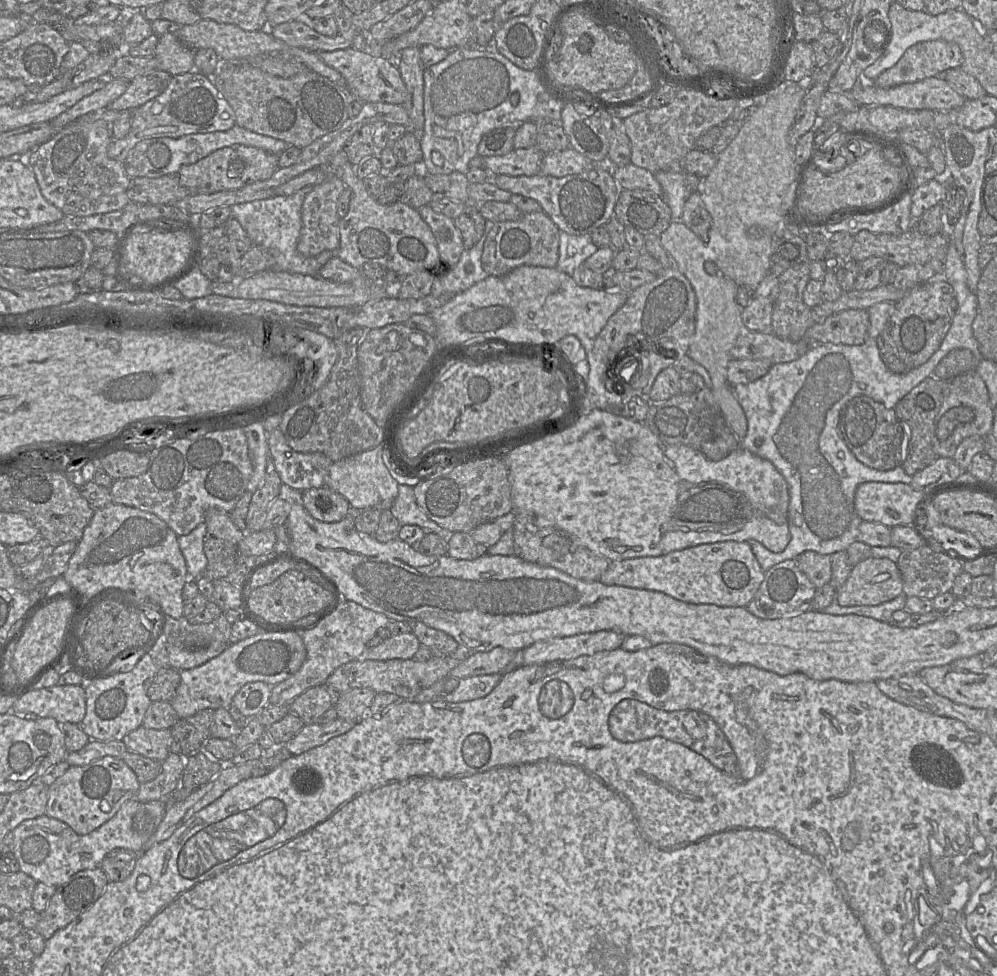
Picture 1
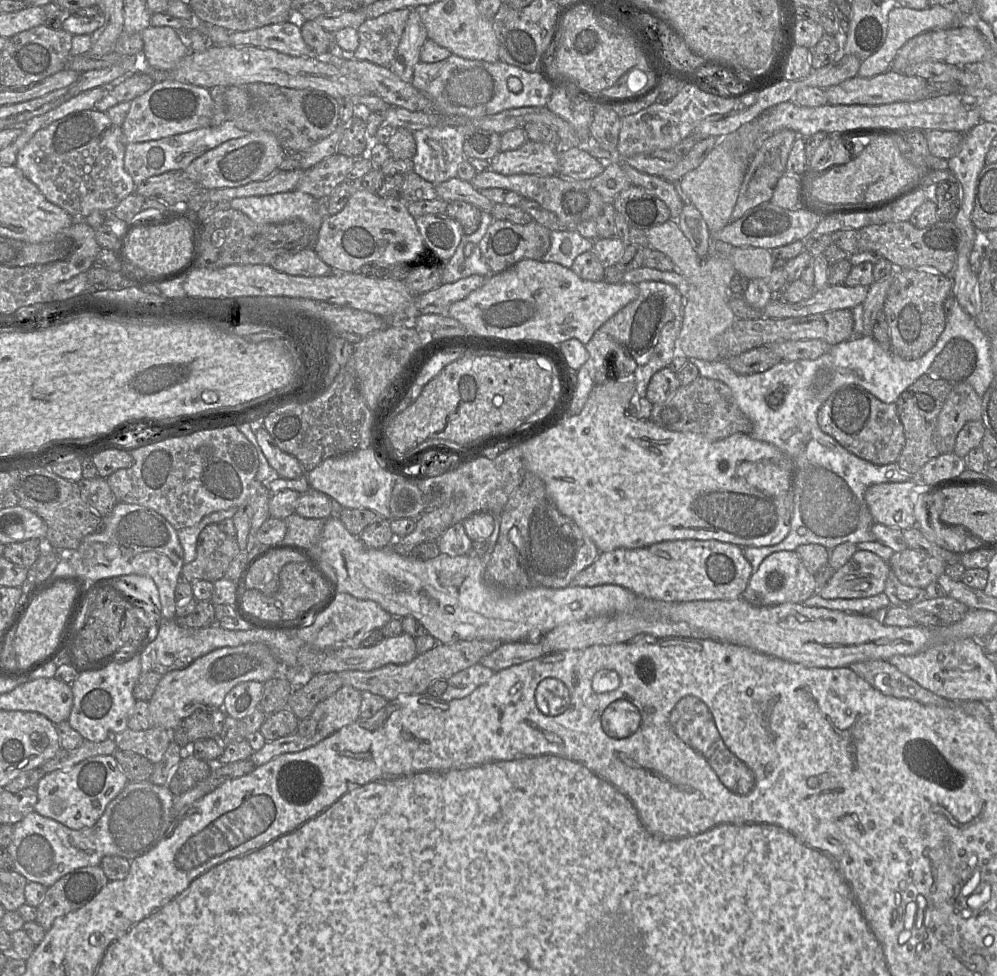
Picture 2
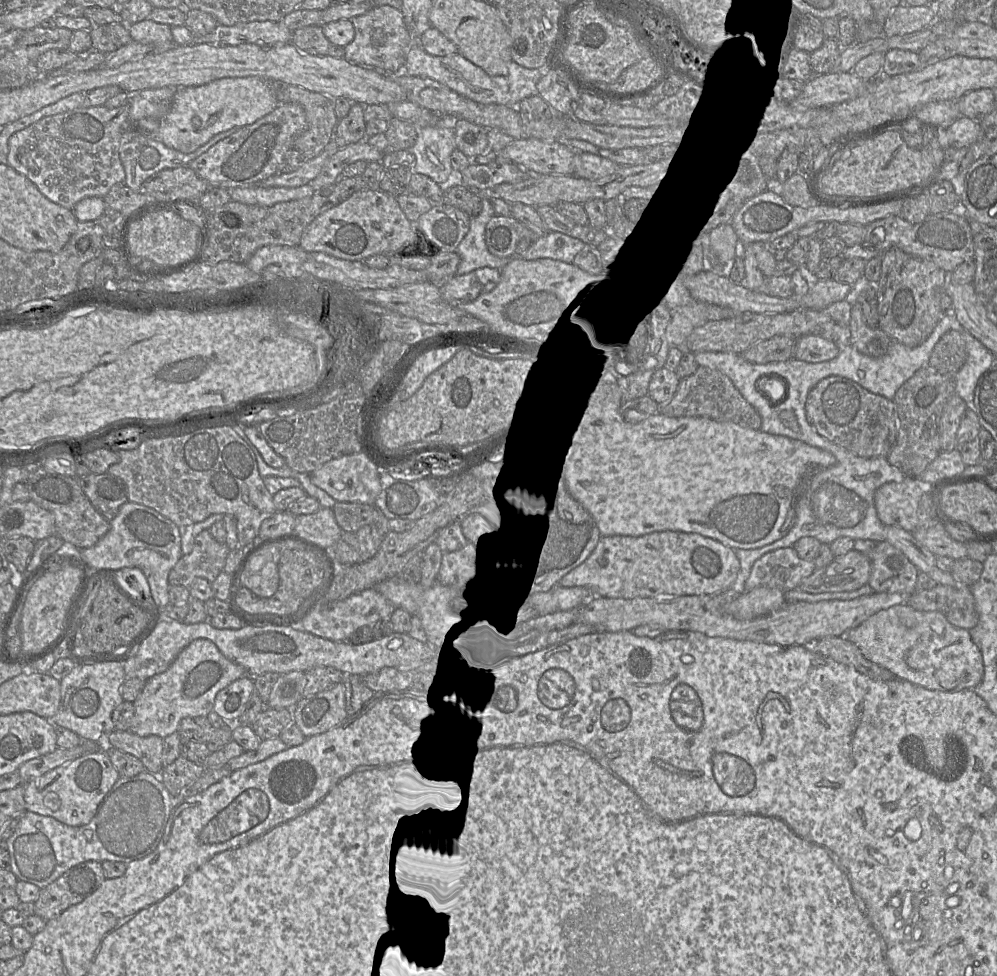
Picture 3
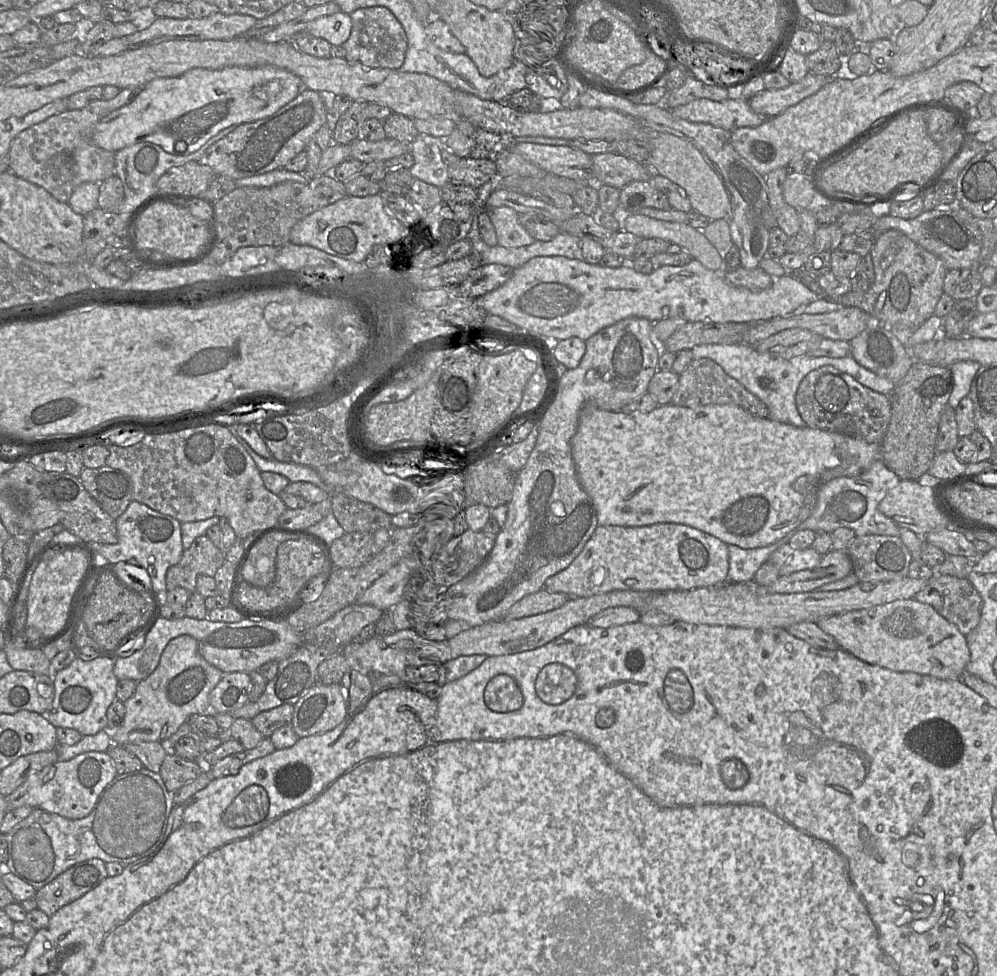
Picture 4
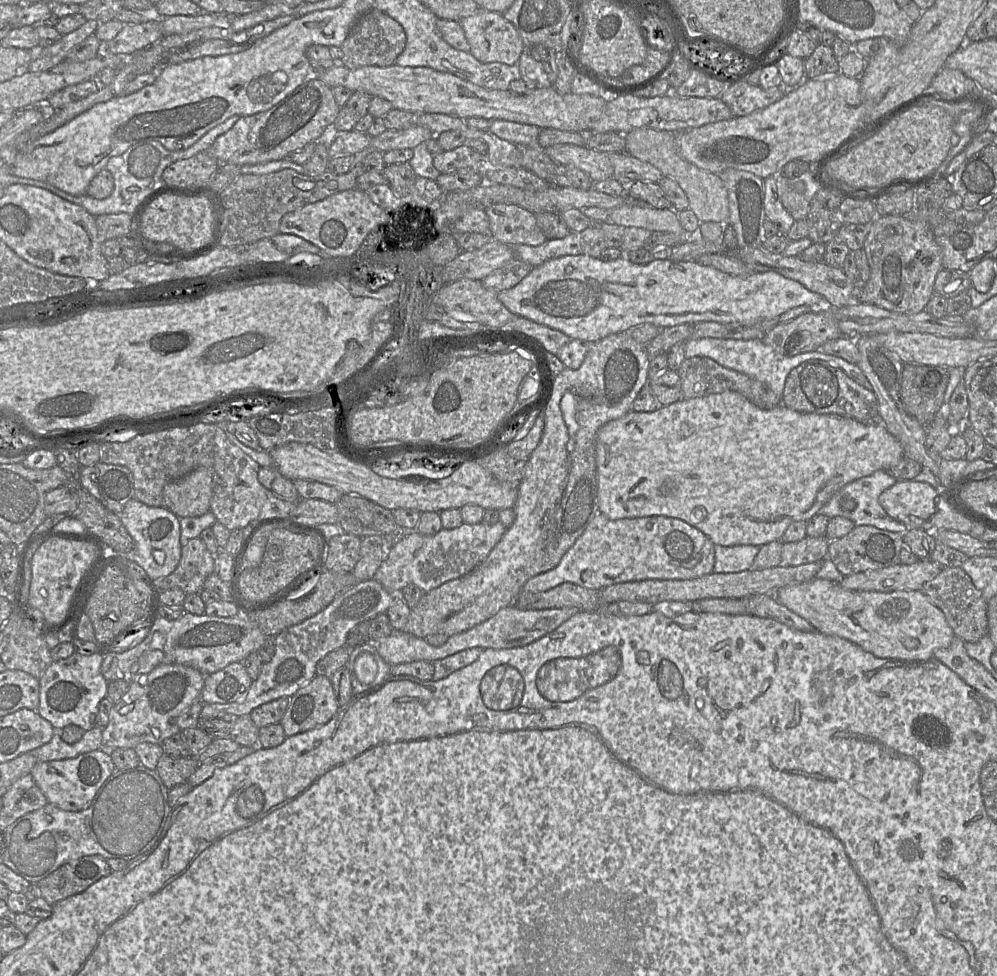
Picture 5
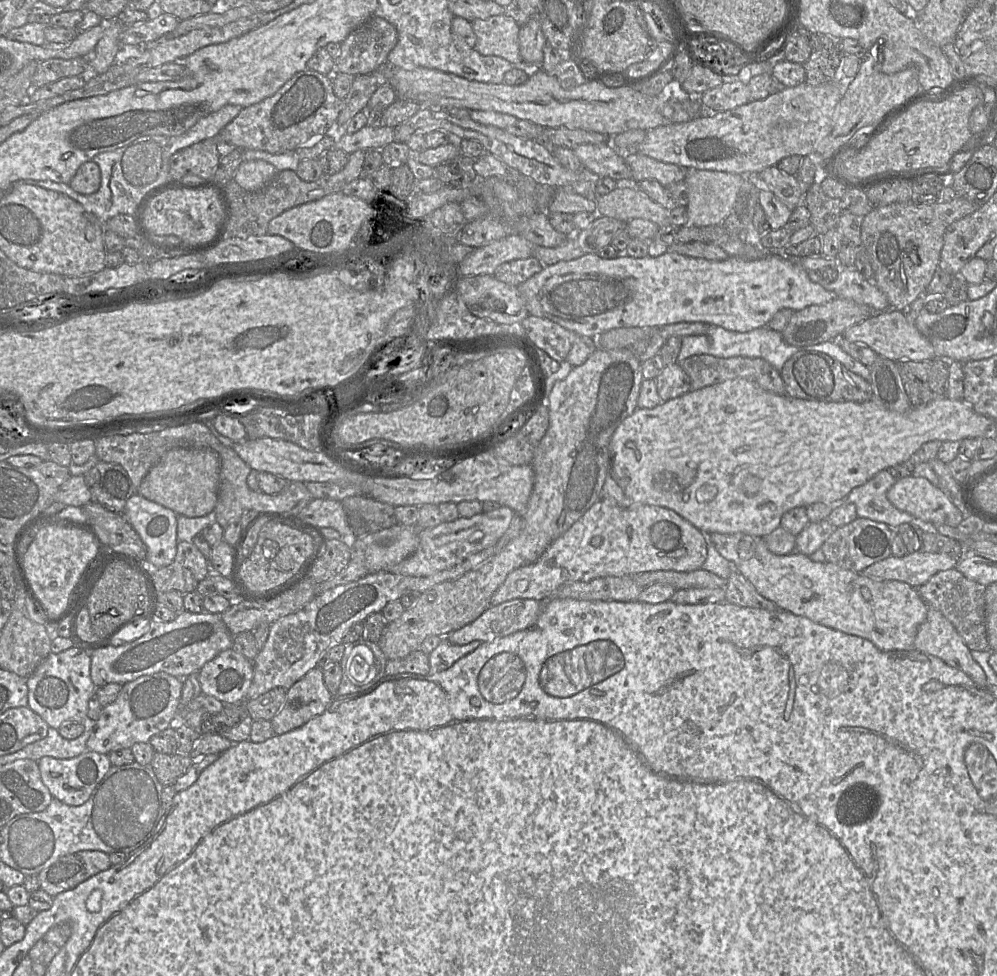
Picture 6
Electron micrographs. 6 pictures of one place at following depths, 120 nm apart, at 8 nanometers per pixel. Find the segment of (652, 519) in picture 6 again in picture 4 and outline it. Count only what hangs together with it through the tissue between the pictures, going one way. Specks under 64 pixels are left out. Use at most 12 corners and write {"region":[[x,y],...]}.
{"region":[[685,524],[595,529],[544,589],[589,597],[727,582],[727,544]]}

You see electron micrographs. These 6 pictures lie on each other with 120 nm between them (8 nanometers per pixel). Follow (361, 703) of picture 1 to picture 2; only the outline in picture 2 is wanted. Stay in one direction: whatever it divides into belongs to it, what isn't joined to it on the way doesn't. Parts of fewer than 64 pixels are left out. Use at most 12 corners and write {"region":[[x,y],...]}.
{"region":[[342,685],[309,718],[332,734],[360,718],[361,692]]}

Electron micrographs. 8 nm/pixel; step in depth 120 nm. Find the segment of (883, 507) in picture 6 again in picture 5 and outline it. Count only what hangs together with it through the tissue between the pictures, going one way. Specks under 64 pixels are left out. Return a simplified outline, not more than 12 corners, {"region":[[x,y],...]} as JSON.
{"region":[[877,470],[843,486],[818,513],[903,534],[878,501],[897,480]]}

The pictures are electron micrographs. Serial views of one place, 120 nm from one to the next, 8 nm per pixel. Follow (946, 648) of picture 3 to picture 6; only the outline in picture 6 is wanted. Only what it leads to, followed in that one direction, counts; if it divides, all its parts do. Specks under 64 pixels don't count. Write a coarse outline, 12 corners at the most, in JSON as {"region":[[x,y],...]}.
{"region":[[706,536],[778,609],[914,649],[928,605],[874,580],[763,537]]}

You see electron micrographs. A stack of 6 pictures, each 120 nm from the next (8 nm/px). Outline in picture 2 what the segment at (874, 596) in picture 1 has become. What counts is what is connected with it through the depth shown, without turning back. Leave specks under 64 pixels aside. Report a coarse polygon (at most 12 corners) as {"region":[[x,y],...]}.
{"region":[[857,550],[817,595],[858,599],[883,593],[889,563]]}

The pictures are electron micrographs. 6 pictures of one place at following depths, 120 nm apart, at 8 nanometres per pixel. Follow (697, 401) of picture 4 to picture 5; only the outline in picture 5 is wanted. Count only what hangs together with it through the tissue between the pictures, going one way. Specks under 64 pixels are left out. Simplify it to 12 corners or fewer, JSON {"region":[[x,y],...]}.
{"region":[[708,357],[677,371],[682,399],[734,391],[762,410],[783,404],[764,383]]}

